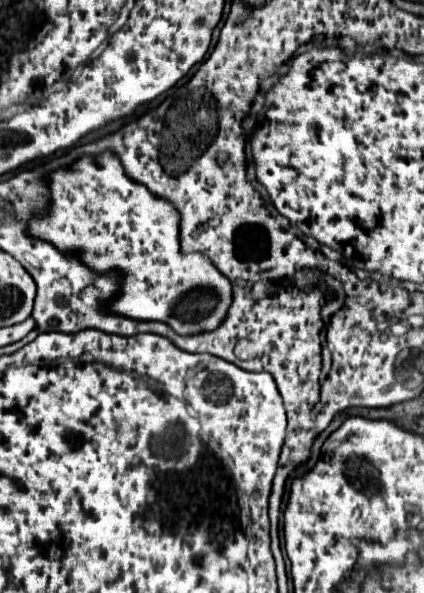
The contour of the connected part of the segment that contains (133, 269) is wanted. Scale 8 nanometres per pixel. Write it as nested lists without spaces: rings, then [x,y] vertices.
[[[104,150],[96,156],[82,156],[72,166],[58,168],[46,178],[50,190],[48,214],[34,216],[26,226],[26,234],[54,244],[68,256],[80,256],[80,260],[98,274],[118,272],[118,294],[102,304],[106,312],[132,320],[164,322],[182,336],[210,332],[222,324],[232,304],[230,280],[210,262],[210,258],[206,258],[206,254],[184,254],[180,250],[180,214],[176,206],[154,196],[146,186],[140,186],[140,182],[126,178],[124,166],[112,150]]]

